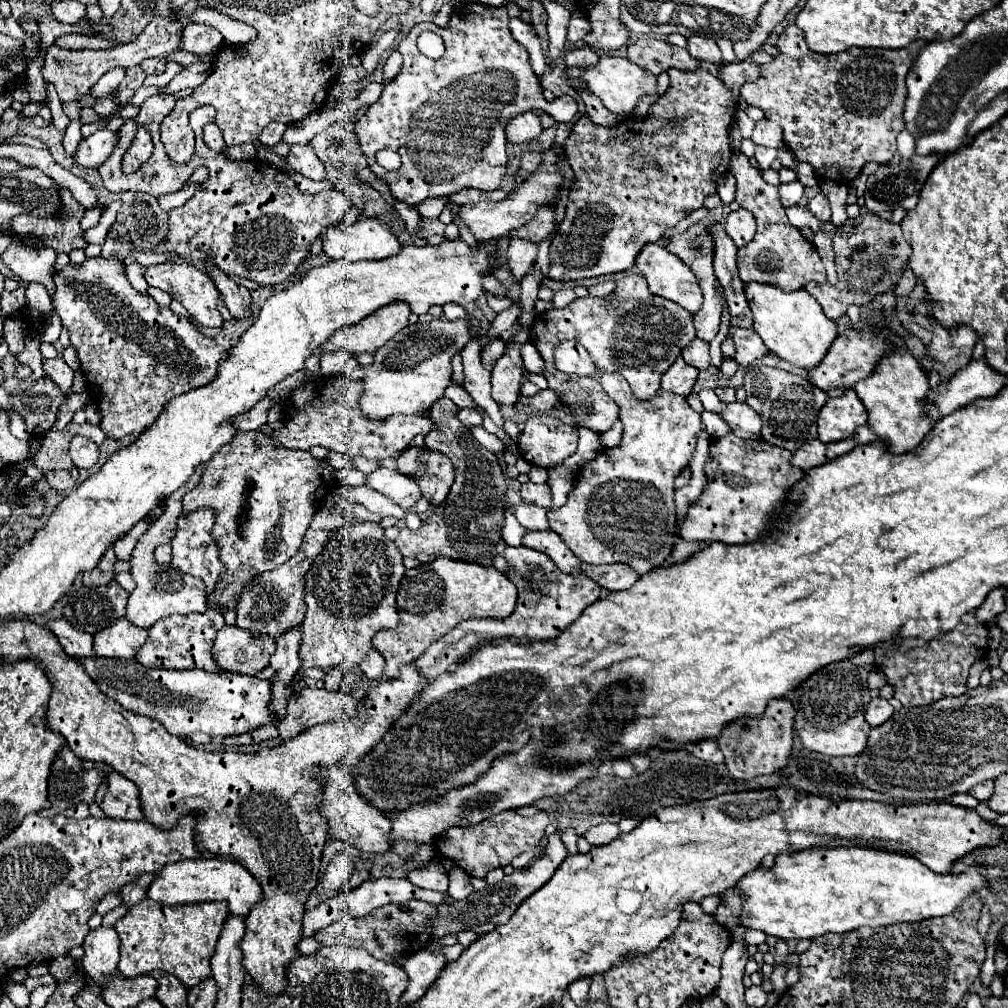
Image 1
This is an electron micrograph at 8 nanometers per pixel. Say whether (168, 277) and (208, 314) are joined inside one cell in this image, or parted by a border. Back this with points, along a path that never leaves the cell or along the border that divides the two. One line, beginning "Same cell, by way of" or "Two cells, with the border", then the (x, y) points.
Same cell, by way of (189, 295)

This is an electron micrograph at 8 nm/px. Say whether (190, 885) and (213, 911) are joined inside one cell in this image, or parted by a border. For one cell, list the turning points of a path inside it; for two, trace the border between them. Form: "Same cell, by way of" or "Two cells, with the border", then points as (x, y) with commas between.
Two cells, with the border (147, 897), (151, 898), (152, 900), (155, 900), (156, 902), (170, 906), (198, 902), (226, 901), (228, 903), (231, 915)

